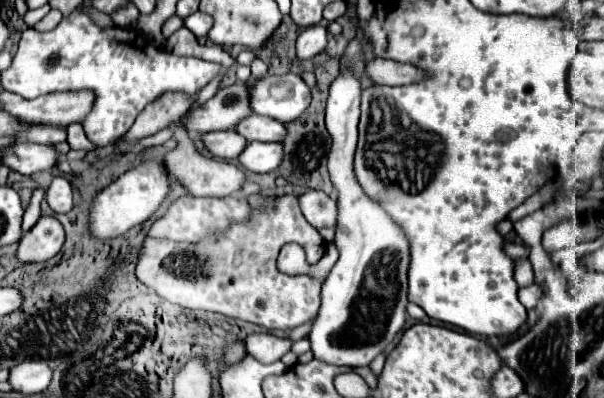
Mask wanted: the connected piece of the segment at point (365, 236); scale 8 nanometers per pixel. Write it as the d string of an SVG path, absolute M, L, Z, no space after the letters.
M345 70L339 74L327 98L327 132L333 140L329 150L329 176L337 190L337 226L335 246L339 260L331 268L321 288L321 308L309 332L313 358L335 366L367 366L387 348L393 336L407 320L407 272L409 272L409 242L401 226L381 208L379 202L365 196L353 170L359 122L359 80Z

